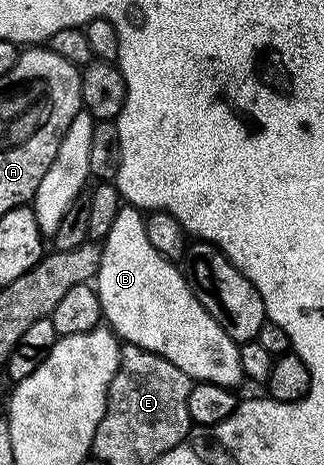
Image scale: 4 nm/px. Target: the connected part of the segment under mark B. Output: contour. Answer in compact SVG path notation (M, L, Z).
M123 205L120 213L116 213L116 221L112 221L112 229L108 229L100 244L102 256L96 276L96 290L100 297L103 320L119 340L143 347L172 361L172 365L179 367L191 380L237 388L237 383L244 379L240 369L239 344L228 337L228 333L224 333L224 329L216 325L208 309L204 309L204 305L196 301L181 270L171 260L156 253L156 249L152 249L152 241L148 241L146 236L146 215L139 208Z

